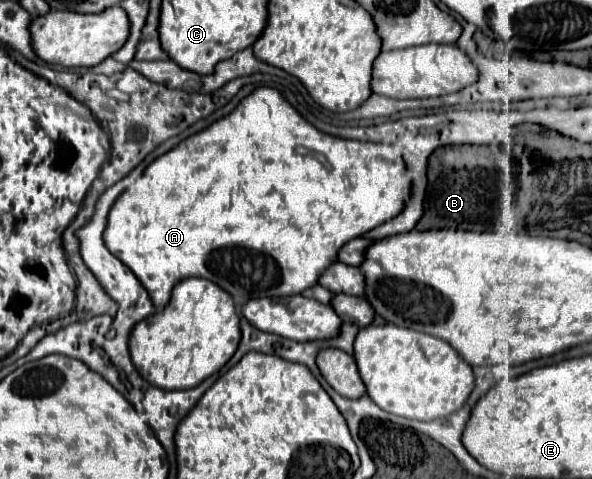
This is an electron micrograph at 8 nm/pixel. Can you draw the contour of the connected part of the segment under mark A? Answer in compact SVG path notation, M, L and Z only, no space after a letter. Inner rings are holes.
M258 87L254 93L242 99L240 105L230 115L214 121L204 131L184 139L172 151L158 157L144 171L144 175L136 179L114 203L108 217L104 241L108 241L108 249L112 249L112 253L116 253L116 257L120 257L120 261L124 261L136 273L136 277L140 277L144 287L152 293L152 301L156 301L156 309L164 309L170 303L170 293L174 285L178 285L178 281L188 279L188 277L204 277L204 279L216 281L224 291L232 293L234 299L250 301L250 299L260 299L260 297L288 297L288 295L300 295L302 291L318 285L322 271L326 271L330 265L338 261L338 253L348 241L362 237L364 233L398 217L404 211L410 197L412 197L412 175L406 167L400 147L342 139L342 137L322 133L310 121L306 121L282 97L278 89ZM312 153L320 153L322 159L328 163L328 167L322 167L322 159L314 159Z

